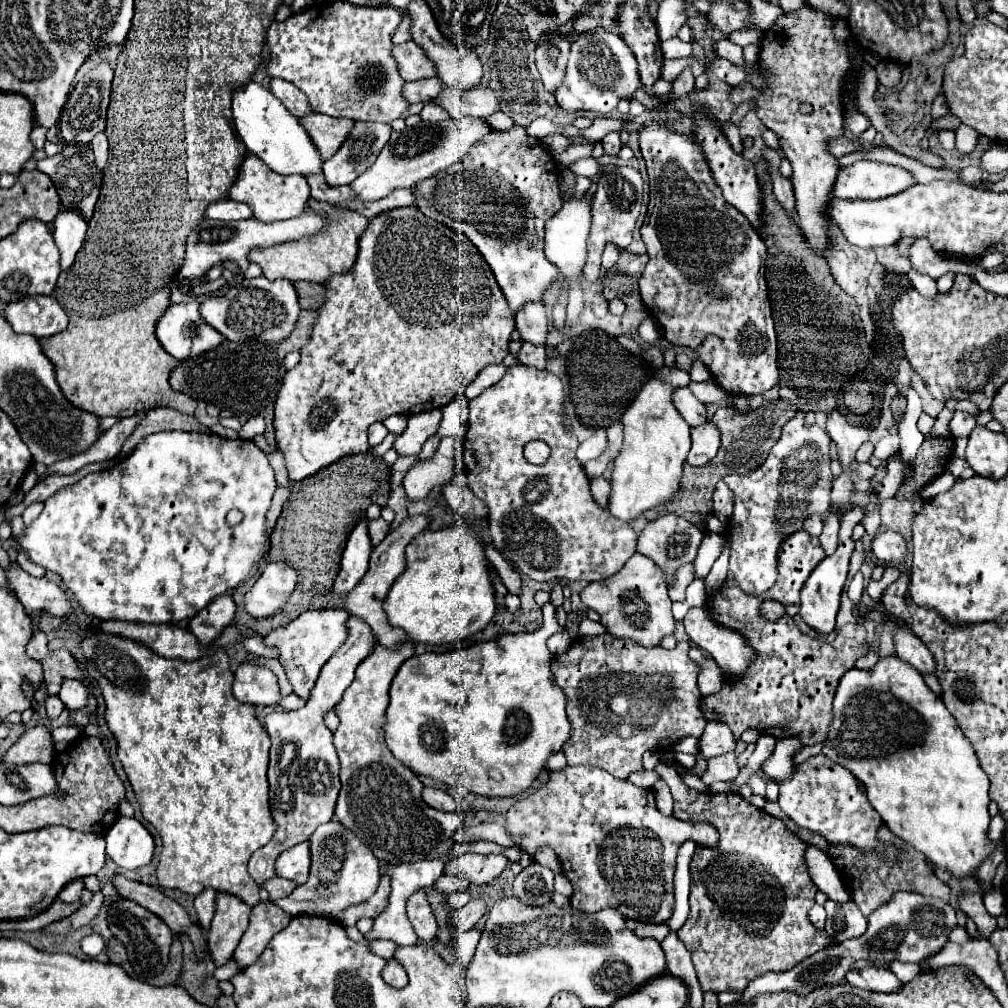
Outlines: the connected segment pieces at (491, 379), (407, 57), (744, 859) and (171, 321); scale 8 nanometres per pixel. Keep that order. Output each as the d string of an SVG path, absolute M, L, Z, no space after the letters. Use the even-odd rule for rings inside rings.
M496 364L496 366L488 366L480 372L480 376L476 376L476 380L464 390L464 394L468 398L476 398L478 394L482 394L486 388L494 386L500 382L500 378L504 378L506 374L506 368L502 364Z
M416 42L398 44L392 48L392 54L400 66L400 76L406 82L436 76L436 64L432 64L432 60L424 56L424 50Z
M658 764L656 766L656 772L666 780L666 784L670 786L672 790L672 796L674 796L674 816L680 818L680 820L690 820L690 822L710 822L714 824L718 830L720 830L720 842L718 842L718 858L714 860L712 854L704 854L700 856L700 852L692 858L690 862L690 876L692 876L692 892L690 892L690 918L686 920L686 924L678 930L678 938L684 942L684 946L688 948L688 952L692 954L692 962L694 962L694 968L696 968L696 974L698 974L698 980L700 980L700 986L704 992L744 992L744 988L748 986L750 980L754 980L756 976L762 976L764 972L780 972L780 970L788 970L792 966L796 966L802 958L818 952L818 950L824 950L832 938L828 936L826 930L818 930L810 924L808 920L808 910L812 908L814 904L814 896L816 896L816 884L812 884L812 878L808 876L808 866L806 866L806 860L804 860L804 852L806 852L806 842L800 840L794 832L790 832L786 828L786 824L780 820L780 818L774 818L770 814L766 814L764 810L752 806L750 802L746 802L740 794L712 794L712 792L696 792L692 788L688 788L684 782L682 782L682 776L680 772L674 768L674 766L668 766L668 764ZM716 922L716 930L710 930L710 924Z
M196 302L192 304L172 304L156 326L156 336L166 352L176 360L188 360L188 356L200 356L226 340L210 324L200 320Z

